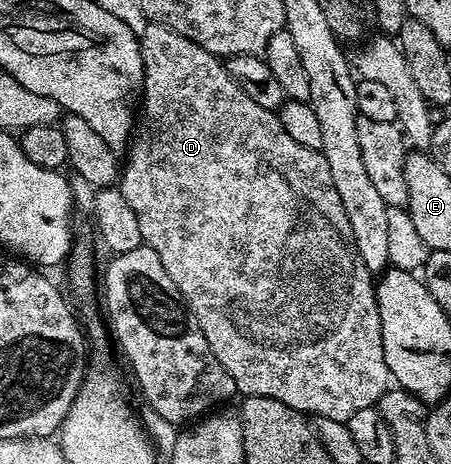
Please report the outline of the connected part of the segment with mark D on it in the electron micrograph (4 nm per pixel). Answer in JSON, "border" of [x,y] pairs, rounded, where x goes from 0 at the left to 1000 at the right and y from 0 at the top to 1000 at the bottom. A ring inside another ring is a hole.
{"border":[[[333,50],[324,67],[308,73],[315,136],[319,138],[319,196],[315,241],[297,278],[297,293],[279,323],[282,351],[262,384],[262,403],[279,420],[279,438],[306,470],[319,526],[333,530],[359,558],[368,593],[386,601],[386,619],[406,636],[419,670],[439,688],[466,756],[501,791],[510,817],[519,817],[525,849],[541,856],[616,860],[634,877],[676,894],[749,903],[772,909],[792,886],[827,879],[843,853],[860,845],[869,802],[856,791],[856,765],[847,756],[847,696],[838,679],[834,616],[827,591],[798,567],[785,532],[785,498],[776,498],[776,472],[767,472],[767,446],[741,412],[741,386],[732,386],[732,360],[707,321],[670,317],[625,274],[619,250],[590,231],[572,231],[506,157],[506,142],[466,110],[439,101],[421,84],[388,71],[377,58]]]}

